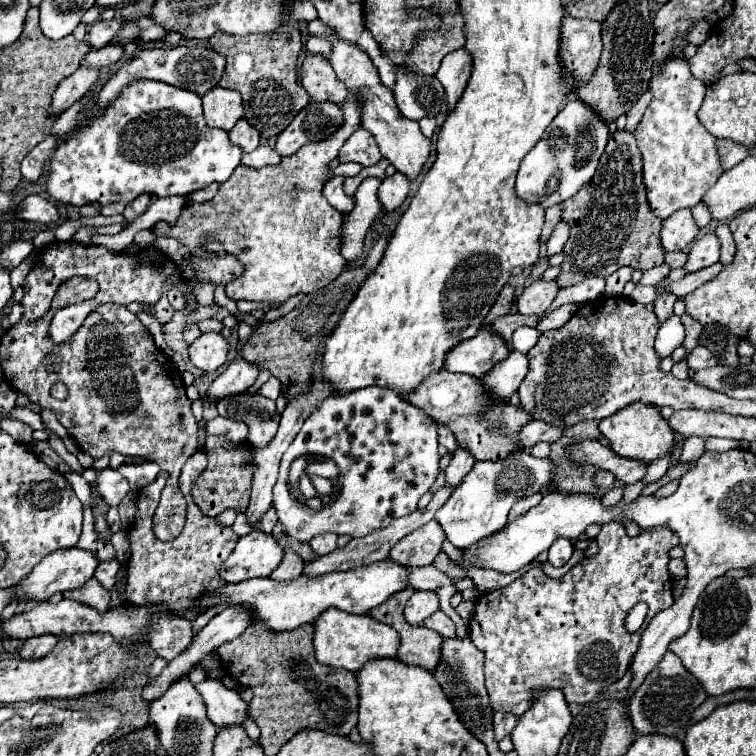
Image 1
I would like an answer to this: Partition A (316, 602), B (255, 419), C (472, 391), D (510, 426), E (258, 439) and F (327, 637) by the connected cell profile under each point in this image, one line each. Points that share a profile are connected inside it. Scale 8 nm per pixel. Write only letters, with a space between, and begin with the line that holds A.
A
B E
C D
F

